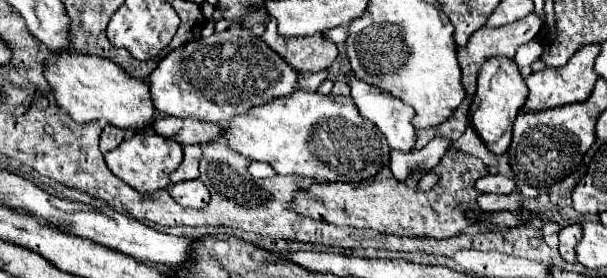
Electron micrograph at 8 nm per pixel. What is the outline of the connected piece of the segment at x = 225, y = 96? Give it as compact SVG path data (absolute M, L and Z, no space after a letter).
M231 26L221 34L191 40L171 50L147 78L155 110L175 118L195 118L225 124L233 114L251 110L271 98L289 96L297 86L297 72L247 28Z

